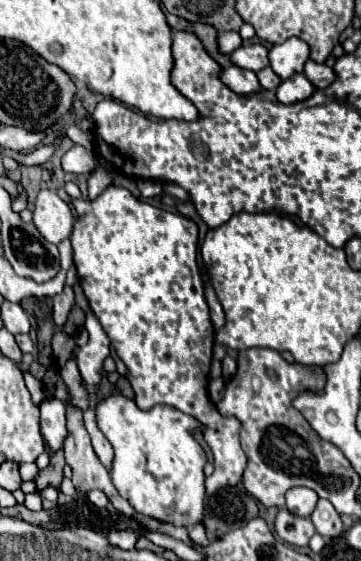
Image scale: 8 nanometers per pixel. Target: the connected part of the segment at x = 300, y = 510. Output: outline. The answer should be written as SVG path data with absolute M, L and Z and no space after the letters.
M293 487L287 491L285 499L287 499L285 507L289 513L299 515L299 517L309 517L319 497L315 491L309 491L307 487Z

